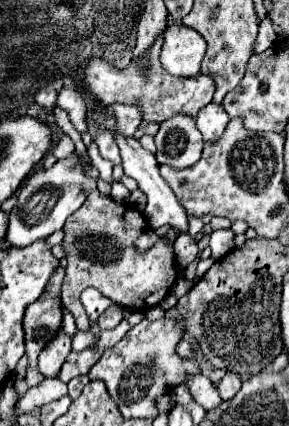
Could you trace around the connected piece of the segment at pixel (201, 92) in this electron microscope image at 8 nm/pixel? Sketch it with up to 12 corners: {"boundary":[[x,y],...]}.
{"boundary":[[162,35],[116,69],[84,65],[84,85],[100,105],[140,107],[148,121],[196,115],[212,101],[210,75],[174,77],[160,65]]}

